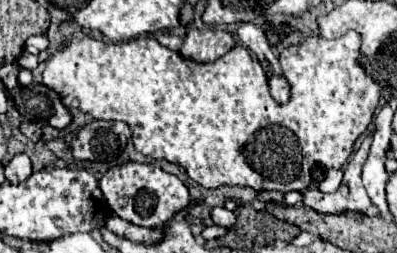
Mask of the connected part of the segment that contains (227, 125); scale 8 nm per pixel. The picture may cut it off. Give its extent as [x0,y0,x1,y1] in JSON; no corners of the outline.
[42,30,380,192]

